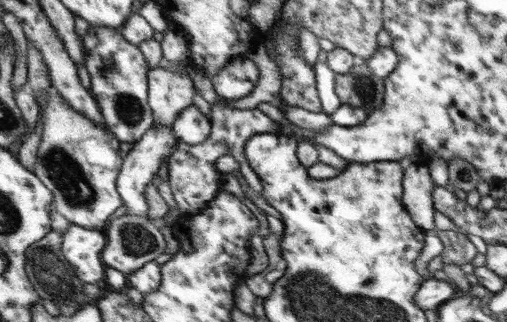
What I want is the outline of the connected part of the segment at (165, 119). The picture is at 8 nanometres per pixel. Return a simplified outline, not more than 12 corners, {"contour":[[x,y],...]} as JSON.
{"contour":[[150,72],[156,127],[174,127],[195,106],[189,73]]}

